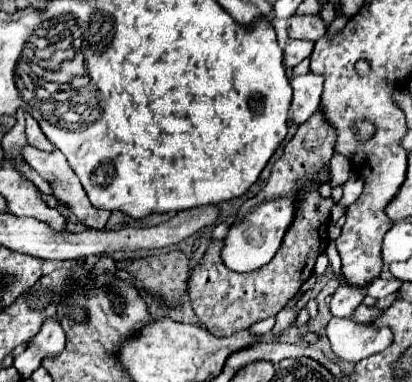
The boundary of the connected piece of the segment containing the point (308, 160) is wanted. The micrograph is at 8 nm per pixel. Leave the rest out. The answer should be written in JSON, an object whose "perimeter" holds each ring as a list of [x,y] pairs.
{"perimeter":[[[317,111],[309,121],[301,123],[293,139],[285,145],[283,157],[279,157],[273,163],[271,177],[267,181],[267,189],[261,189],[255,197],[247,199],[239,211],[237,221],[249,213],[255,205],[259,205],[265,199],[273,197],[295,197],[297,201],[297,217],[293,219],[293,225],[287,229],[281,249],[277,251],[277,257],[269,261],[269,265],[255,269],[253,273],[233,273],[223,261],[221,261],[221,245],[223,239],[213,239],[203,253],[201,261],[191,269],[189,277],[189,299],[195,315],[205,325],[205,329],[217,337],[227,337],[233,333],[239,333],[241,329],[251,327],[253,323],[277,315],[285,303],[299,291],[299,287],[313,275],[315,259],[325,251],[327,247],[327,227],[329,227],[329,215],[335,205],[331,197],[323,199],[317,189],[313,189],[313,181],[309,181],[309,175],[319,173],[321,165],[327,165],[333,157],[333,145],[335,145],[335,131],[325,121],[321,111]]]}

